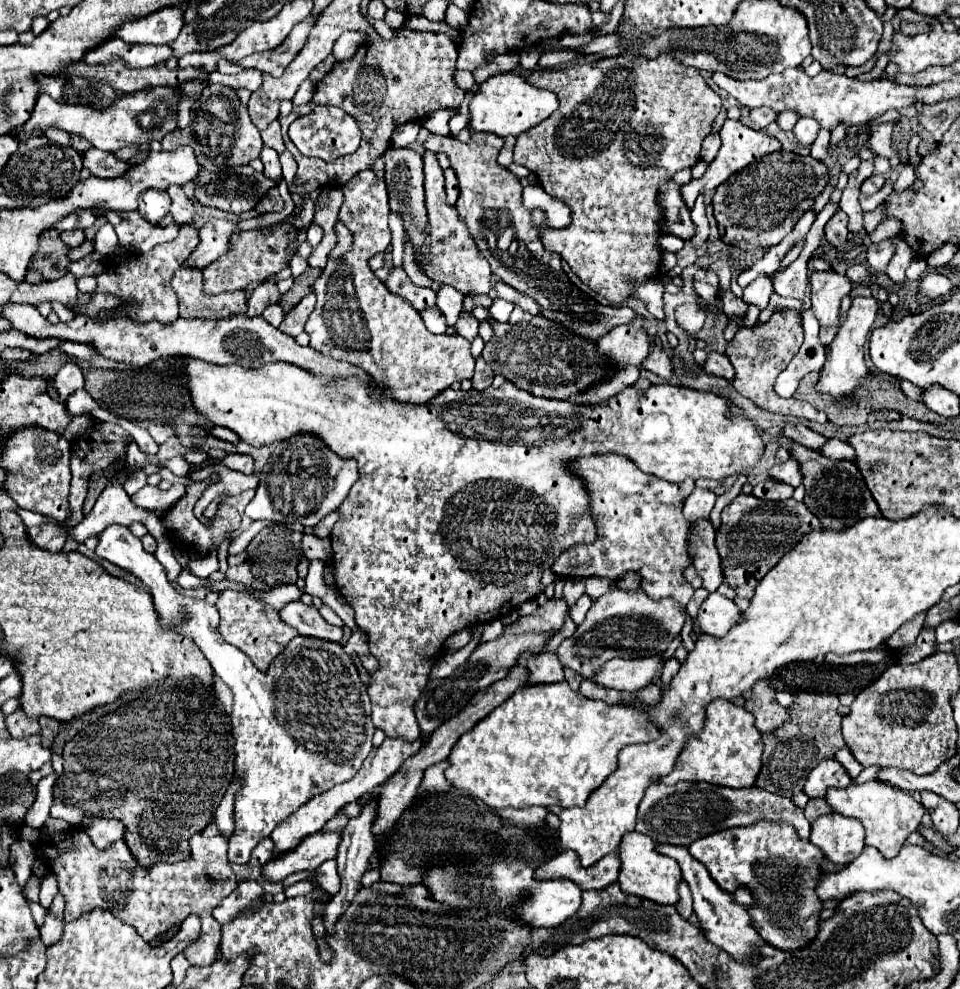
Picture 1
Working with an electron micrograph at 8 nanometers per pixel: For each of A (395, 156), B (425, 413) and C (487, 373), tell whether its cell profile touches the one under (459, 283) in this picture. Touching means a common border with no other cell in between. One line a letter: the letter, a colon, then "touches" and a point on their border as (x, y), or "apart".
A: touches (425, 205)
B: apart
C: apart

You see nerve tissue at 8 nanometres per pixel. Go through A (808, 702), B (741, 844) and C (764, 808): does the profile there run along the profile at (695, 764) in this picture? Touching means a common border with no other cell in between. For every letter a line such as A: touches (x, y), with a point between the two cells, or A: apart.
A: touches (760, 758)
B: apart
C: touches (705, 782)

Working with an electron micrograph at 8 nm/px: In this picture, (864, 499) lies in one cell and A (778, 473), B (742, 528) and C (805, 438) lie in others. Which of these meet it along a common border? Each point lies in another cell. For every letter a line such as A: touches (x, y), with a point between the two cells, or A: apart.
A: touches (800, 467)
B: touches (813, 513)
C: touches (805, 446)

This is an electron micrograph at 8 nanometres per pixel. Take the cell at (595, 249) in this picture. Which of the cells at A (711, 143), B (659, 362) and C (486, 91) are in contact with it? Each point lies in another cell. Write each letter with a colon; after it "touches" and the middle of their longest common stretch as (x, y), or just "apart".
A: touches (702, 143)
B: apart
C: touches (551, 114)

